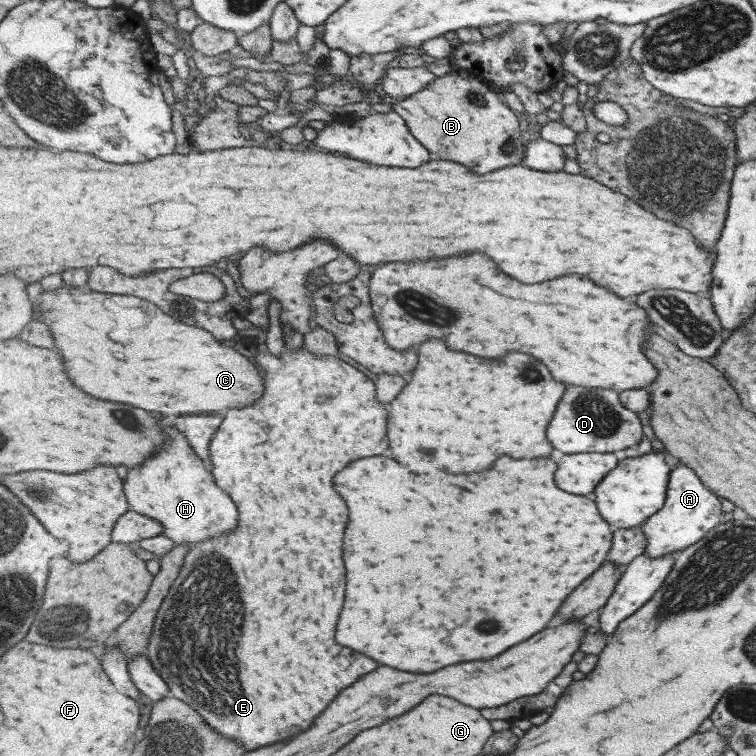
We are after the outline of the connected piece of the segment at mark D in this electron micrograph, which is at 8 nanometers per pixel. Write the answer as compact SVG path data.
M569 386L549 426L549 438L565 454L614 453L637 446L644 435L637 412L623 406L620 391Z

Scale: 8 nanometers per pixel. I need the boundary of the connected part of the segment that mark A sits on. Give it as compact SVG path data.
M681 462L679 466L673 466L666 505L642 525L649 539L645 553L649 553L651 557L663 557L697 544L719 525L719 516L721 516L721 504L714 491L702 481L702 478L699 478L693 467Z

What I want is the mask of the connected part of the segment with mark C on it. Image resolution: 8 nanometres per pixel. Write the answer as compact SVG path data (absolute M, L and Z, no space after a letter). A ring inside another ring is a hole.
M73 286L73 288L43 292L39 307L42 312L41 321L51 326L55 342L61 354L67 358L67 370L71 370L71 378L75 378L75 384L93 396L125 402L131 406L145 408L149 412L183 416L183 414L203 414L203 412L215 414L215 412L225 412L229 408L231 410L249 408L265 394L265 378L259 374L257 364L253 364L247 356L243 356L235 348L217 342L211 332L175 320L173 316L165 314L159 306L148 300L141 300L132 295L125 300L119 294L99 293L88 287Z

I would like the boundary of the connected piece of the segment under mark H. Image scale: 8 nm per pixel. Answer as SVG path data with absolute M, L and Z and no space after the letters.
M167 426L167 432L171 434L169 446L159 448L159 452L147 460L147 466L131 470L125 480L131 509L159 520L165 526L165 536L176 545L189 544L191 548L233 532L239 524L235 502L215 484L209 465L193 450L191 442L173 426Z

